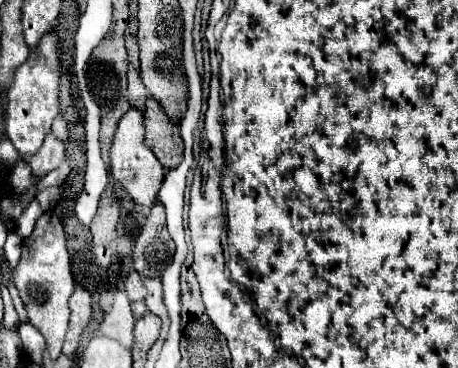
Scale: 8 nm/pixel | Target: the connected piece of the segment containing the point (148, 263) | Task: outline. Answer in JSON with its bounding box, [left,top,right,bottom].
[132,203,174,277]

